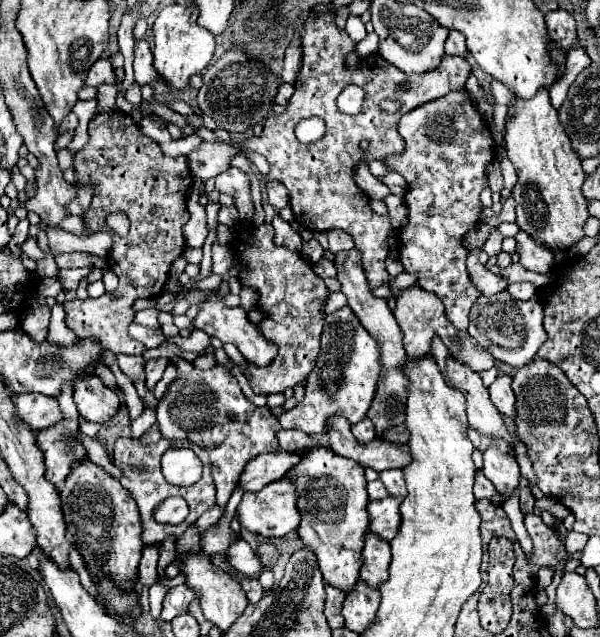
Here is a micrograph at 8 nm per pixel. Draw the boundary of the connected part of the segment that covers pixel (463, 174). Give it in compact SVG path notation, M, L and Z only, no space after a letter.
M456 90L442 98L436 98L432 102L426 102L412 112L404 114L398 122L398 132L404 138L406 146L400 154L392 154L384 160L384 166L390 172L398 172L406 180L406 194L404 204L408 208L408 222L398 230L400 238L400 250L398 258L404 266L404 272L412 272L416 276L416 286L428 292L434 292L444 308L448 320L458 328L468 328L468 312L474 304L474 300L480 296L480 292L474 288L468 270L466 270L466 256L468 250L462 246L462 240L466 232L478 226L482 204L480 204L480 192L488 186L486 180L486 166L494 160L496 148L492 134L482 120L480 112L470 100L468 90Z

